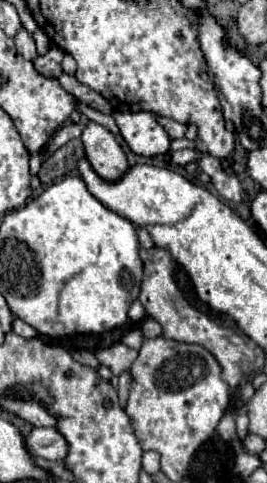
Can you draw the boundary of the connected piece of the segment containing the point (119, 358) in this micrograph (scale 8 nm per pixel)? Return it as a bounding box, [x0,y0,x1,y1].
[95,343,137,377]

